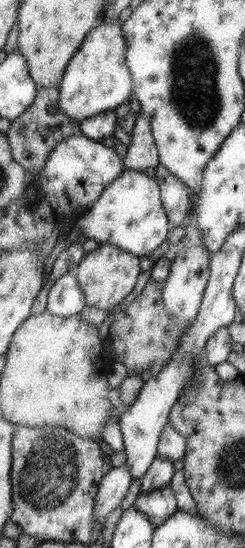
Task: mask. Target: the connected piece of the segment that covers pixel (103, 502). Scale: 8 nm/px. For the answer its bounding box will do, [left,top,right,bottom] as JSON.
[95,463,132,522]

